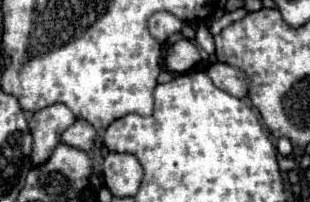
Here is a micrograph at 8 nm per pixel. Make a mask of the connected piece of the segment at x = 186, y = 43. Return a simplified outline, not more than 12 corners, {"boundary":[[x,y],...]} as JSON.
{"boundary":[[185,38],[171,44],[165,64],[175,74],[201,60],[199,48]]}

